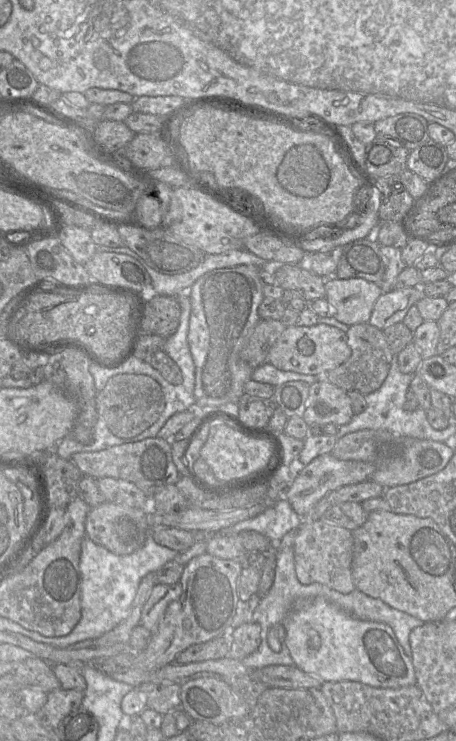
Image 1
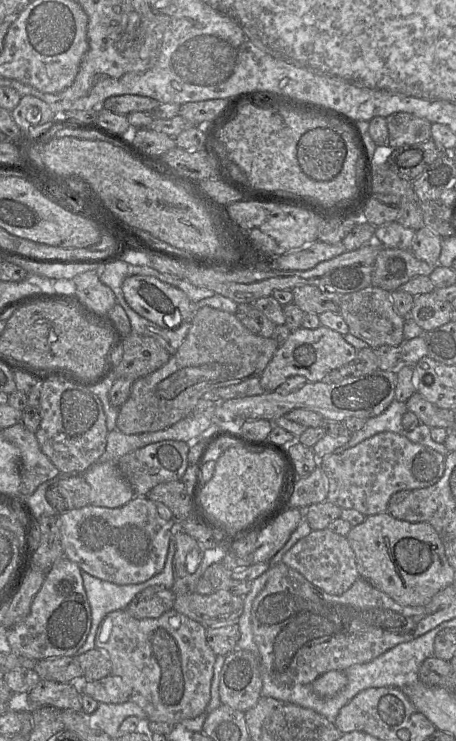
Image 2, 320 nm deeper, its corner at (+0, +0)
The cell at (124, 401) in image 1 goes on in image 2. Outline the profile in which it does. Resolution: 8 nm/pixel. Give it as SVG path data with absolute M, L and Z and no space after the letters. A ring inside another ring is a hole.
M204 306L192 316L190 330L169 361L134 381L129 398L119 408L116 429L140 434L168 428L191 414L206 392L260 377L278 348L272 338L249 331L235 314Z

